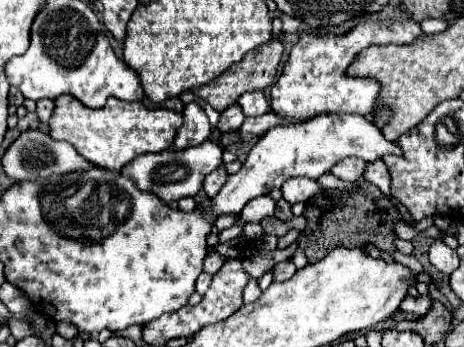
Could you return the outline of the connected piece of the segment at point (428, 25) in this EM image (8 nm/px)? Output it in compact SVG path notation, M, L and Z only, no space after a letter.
M424 18L424 22L420 22L424 34L436 34L436 32L442 32L446 30L446 22L444 20L436 20L436 18Z

